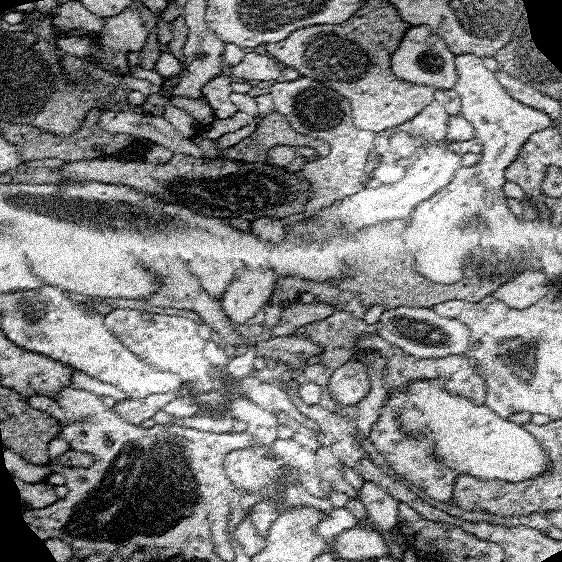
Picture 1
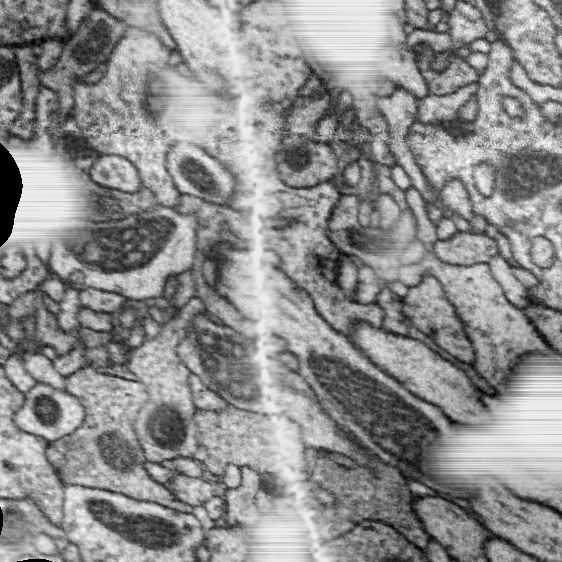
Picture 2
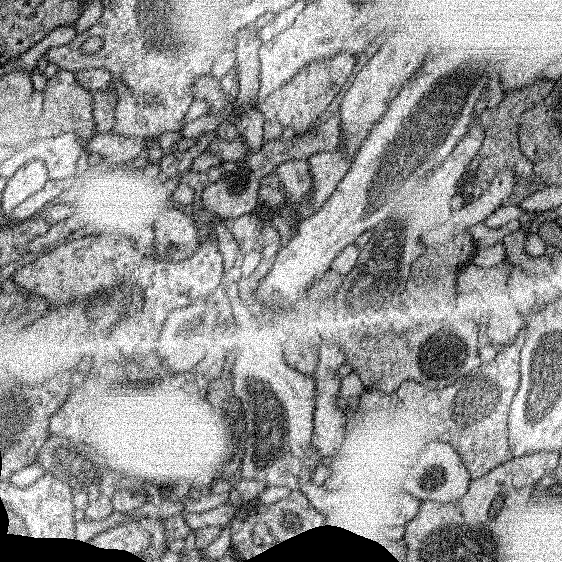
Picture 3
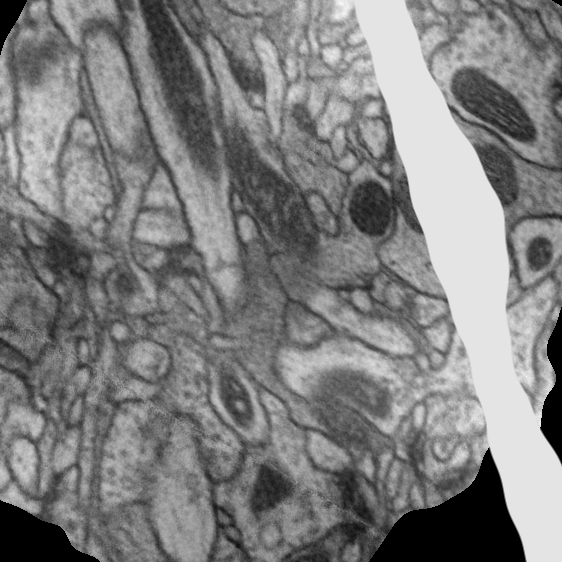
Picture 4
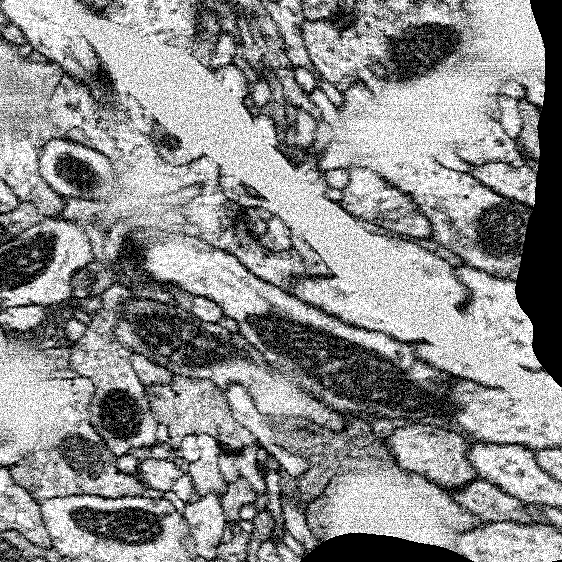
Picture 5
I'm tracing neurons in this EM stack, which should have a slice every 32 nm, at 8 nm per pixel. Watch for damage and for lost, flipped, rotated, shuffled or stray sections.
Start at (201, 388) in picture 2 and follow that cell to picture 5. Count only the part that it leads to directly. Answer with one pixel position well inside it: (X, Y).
(147, 373)

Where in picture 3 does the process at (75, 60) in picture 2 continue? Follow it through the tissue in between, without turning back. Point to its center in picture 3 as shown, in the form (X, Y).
(80, 466)

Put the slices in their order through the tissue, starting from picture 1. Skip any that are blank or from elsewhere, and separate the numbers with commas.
1, 4, 3, 5, 2

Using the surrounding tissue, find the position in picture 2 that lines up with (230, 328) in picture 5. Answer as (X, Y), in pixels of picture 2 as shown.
(287, 363)

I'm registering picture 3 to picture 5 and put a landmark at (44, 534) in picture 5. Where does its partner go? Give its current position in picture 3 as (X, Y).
(541, 457)

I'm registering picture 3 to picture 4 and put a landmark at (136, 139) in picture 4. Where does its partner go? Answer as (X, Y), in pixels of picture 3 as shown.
(361, 117)

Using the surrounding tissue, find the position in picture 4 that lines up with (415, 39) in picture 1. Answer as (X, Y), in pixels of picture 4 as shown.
(554, 228)

